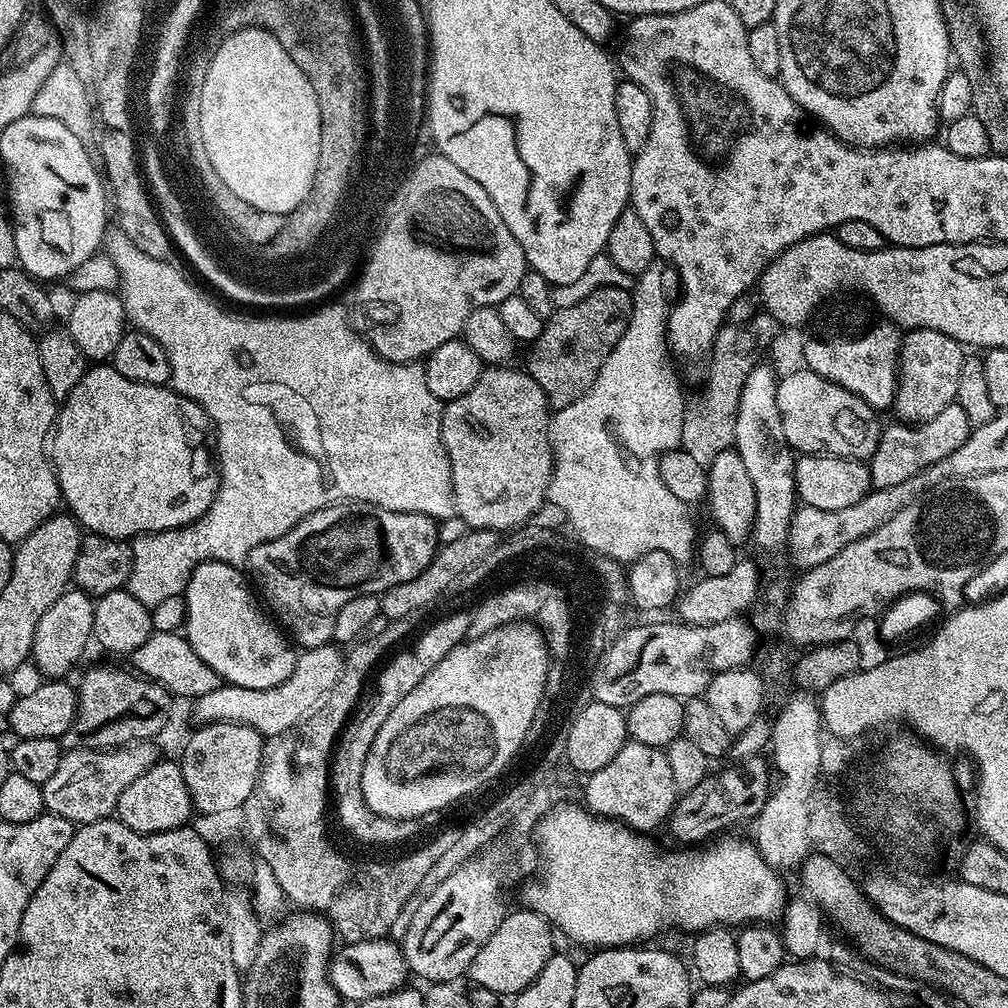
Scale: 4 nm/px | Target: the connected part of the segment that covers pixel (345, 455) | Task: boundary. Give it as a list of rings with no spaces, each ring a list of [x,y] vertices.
[[[112,230],[107,233],[106,236],[106,254],[114,262],[114,266],[118,270],[120,275],[120,282],[118,285],[118,295],[124,302],[124,314],[129,321],[132,320],[137,329],[146,334],[150,334],[152,338],[157,340],[164,350],[166,350],[166,356],[170,358],[170,370],[172,371],[172,379],[170,381],[171,387],[175,391],[179,392],[181,397],[185,401],[200,404],[200,408],[206,415],[212,419],[212,424],[216,427],[216,448],[214,444],[214,460],[218,465],[218,483],[216,486],[216,496],[212,500],[212,504],[208,507],[208,511],[204,512],[198,517],[192,524],[186,524],[183,528],[167,528],[161,532],[143,532],[141,536],[135,537],[131,541],[132,546],[132,573],[128,579],[126,589],[134,598],[138,598],[139,602],[145,604],[148,609],[158,606],[158,602],[162,602],[165,598],[171,596],[179,596],[185,591],[188,584],[188,580],[191,577],[192,572],[197,566],[202,563],[206,563],[208,560],[217,560],[218,562],[224,562],[232,565],[243,565],[247,561],[250,550],[254,550],[258,546],[262,546],[266,542],[270,542],[274,538],[282,538],[282,534],[286,534],[294,527],[295,524],[300,522],[302,518],[311,514],[314,510],[319,508],[325,508],[328,504],[339,504],[341,502],[351,502],[353,500],[363,500],[370,504],[377,504],[383,508],[389,508],[395,512],[425,512],[428,516],[443,522],[445,520],[451,520],[456,516],[456,499],[454,498],[454,490],[452,489],[452,475],[450,474],[450,462],[448,461],[448,455],[444,449],[444,443],[440,437],[440,413],[442,411],[442,401],[438,398],[434,398],[434,394],[430,394],[430,386],[426,386],[426,374],[424,373],[424,365],[420,362],[397,362],[395,360],[383,360],[372,355],[372,352],[368,351],[368,348],[361,344],[360,340],[357,340],[356,336],[352,335],[352,332],[348,331],[347,324],[344,324],[344,318],[340,315],[340,311],[332,306],[331,311],[322,310],[322,314],[316,314],[312,310],[305,311],[302,316],[239,316],[236,312],[227,312],[224,308],[219,308],[198,285],[192,280],[187,280],[178,269],[175,268],[175,263],[159,260],[158,258],[150,258],[150,254],[146,254],[140,249],[140,245],[130,239],[125,232],[119,230]]]

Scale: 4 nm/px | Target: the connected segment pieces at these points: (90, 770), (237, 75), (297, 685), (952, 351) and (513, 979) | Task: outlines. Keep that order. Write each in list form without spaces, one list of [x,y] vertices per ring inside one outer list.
[[[149,739],[134,741],[124,747],[85,747],[65,751],[62,762],[58,762],[58,771],[52,775],[50,782],[42,785],[45,809],[51,815],[71,820],[76,826],[109,819],[116,811],[118,798],[122,798],[122,790],[156,764],[156,744],[155,739]]]
[[[245,27],[239,28],[231,36],[220,42],[220,48],[214,53],[209,69],[206,70],[206,83],[203,84],[203,92],[198,95],[202,102],[202,108],[198,115],[202,124],[202,140],[206,146],[206,152],[210,156],[214,170],[222,178],[230,190],[242,198],[250,207],[256,209],[257,213],[268,213],[269,215],[286,215],[292,212],[299,204],[312,192],[312,184],[315,181],[316,171],[319,162],[319,140],[322,138],[322,126],[319,120],[318,101],[314,94],[314,89],[307,80],[306,74],[295,64],[294,59],[279,44],[278,38],[264,28]]]
[[[335,643],[303,649],[297,655],[293,673],[280,685],[269,689],[246,689],[245,686],[221,683],[218,690],[210,690],[210,694],[195,697],[192,716],[200,726],[245,724],[265,738],[277,736],[294,727],[322,698],[322,694],[326,694],[326,690],[340,683],[344,657],[345,653]]]
[[[914,328],[903,333],[900,341],[900,354],[898,357],[898,371],[896,374],[896,398],[894,401],[894,413],[908,426],[925,424],[934,414],[946,410],[946,406],[956,399],[958,390],[958,373],[962,368],[964,352],[962,346],[954,338],[942,334],[938,330],[926,330]]]
[[[531,910],[523,911],[509,911],[505,915],[504,921],[494,930],[494,934],[490,934],[490,938],[486,938],[482,950],[478,950],[478,954],[474,954],[474,962],[470,962],[466,976],[467,979],[473,980],[471,983],[475,987],[494,990],[501,998],[515,997],[516,993],[521,992],[526,986],[530,986],[530,982],[534,982],[534,978],[538,978],[538,970],[542,970],[542,966],[546,966],[546,962],[554,955],[554,948],[552,948],[554,929],[548,923],[548,919]]]

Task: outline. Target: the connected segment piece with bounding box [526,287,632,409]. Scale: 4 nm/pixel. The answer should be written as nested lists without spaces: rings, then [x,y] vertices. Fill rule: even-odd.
[[[598,288],[566,309],[555,309],[544,321],[542,334],[531,341],[528,352],[528,375],[542,386],[553,409],[565,408],[574,402],[594,382],[602,362],[622,338],[632,313],[632,297],[627,288]]]

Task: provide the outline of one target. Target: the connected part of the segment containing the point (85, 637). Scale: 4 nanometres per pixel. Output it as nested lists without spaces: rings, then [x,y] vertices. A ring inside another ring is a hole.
[[[65,590],[38,618],[38,630],[34,630],[31,663],[36,663],[44,678],[64,678],[67,672],[80,660],[80,655],[87,650],[93,639],[95,603],[93,597],[79,590]]]

